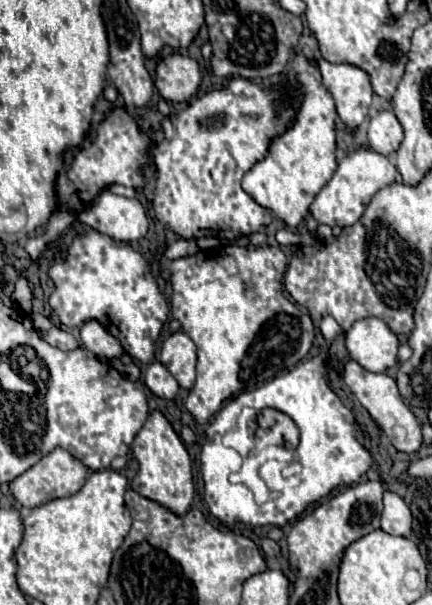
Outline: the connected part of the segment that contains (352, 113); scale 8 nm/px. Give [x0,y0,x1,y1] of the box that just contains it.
[318,61,372,133]

